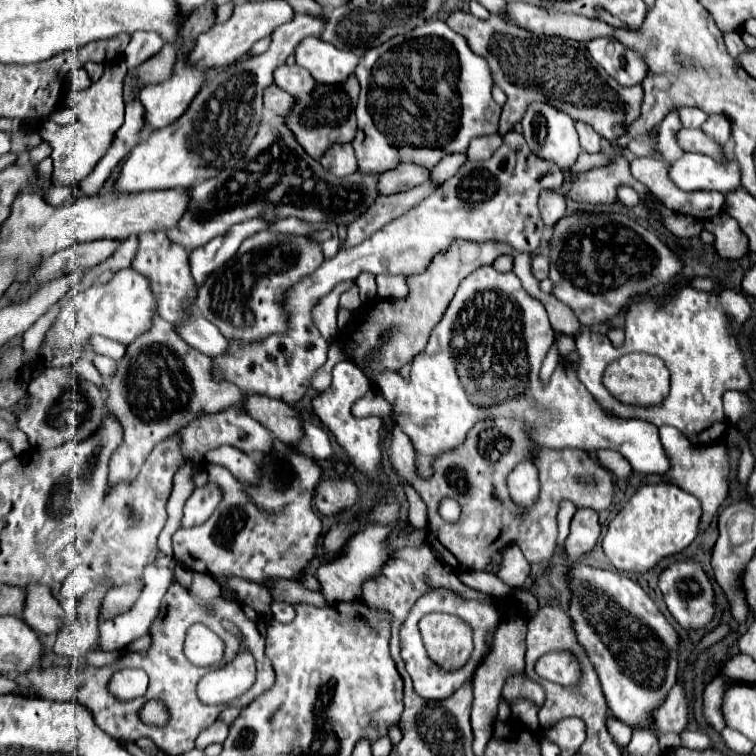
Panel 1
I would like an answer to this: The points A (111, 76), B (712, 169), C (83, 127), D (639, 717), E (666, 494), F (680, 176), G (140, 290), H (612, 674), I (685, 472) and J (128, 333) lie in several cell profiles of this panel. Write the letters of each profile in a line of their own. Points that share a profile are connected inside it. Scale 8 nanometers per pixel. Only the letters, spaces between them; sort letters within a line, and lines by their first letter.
A C
B F
D H
E
G J
I

